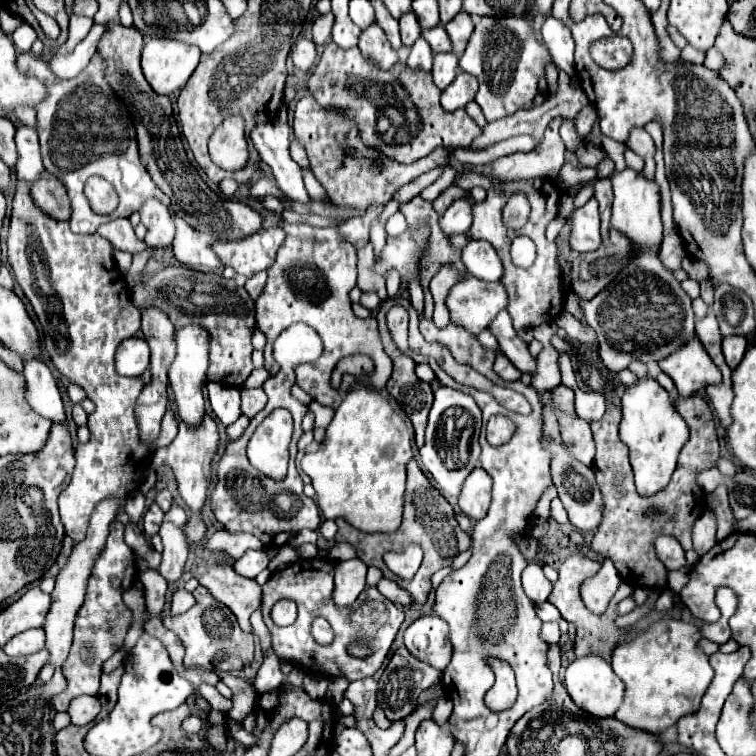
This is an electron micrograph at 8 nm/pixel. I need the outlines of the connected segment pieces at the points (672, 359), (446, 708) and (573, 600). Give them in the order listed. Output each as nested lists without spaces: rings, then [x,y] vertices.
[[[697,337],[659,361],[659,367],[673,379],[681,397],[695,395],[707,385],[719,385],[721,381],[719,369],[715,367]]]
[[[447,697],[437,699],[437,703],[433,705],[433,721],[439,721],[439,725],[445,727],[445,723],[451,717],[451,709],[453,709],[453,703]]]
[[[571,555],[567,557],[567,561],[561,565],[559,569],[559,579],[553,583],[553,591],[549,595],[549,603],[553,603],[565,621],[573,623],[575,629],[577,629],[577,635],[575,635],[575,655],[577,657],[583,657],[583,655],[601,655],[603,658],[611,657],[615,644],[623,635],[625,635],[625,629],[619,629],[615,625],[615,619],[617,619],[617,603],[625,597],[631,597],[633,589],[627,585],[627,583],[621,583],[619,591],[615,593],[615,597],[611,599],[609,603],[609,609],[603,613],[603,615],[595,615],[591,613],[583,601],[581,601],[581,595],[579,595],[579,589],[581,589],[581,583],[589,577],[593,577],[597,571],[599,571],[599,563],[593,563],[591,559],[583,557],[583,555]]]

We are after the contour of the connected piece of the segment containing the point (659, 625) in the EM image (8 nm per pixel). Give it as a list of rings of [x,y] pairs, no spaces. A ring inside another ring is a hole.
[[[661,619],[635,639],[619,643],[613,651],[613,671],[625,683],[625,697],[617,719],[633,729],[661,733],[681,717],[699,709],[701,697],[713,679],[709,657],[697,649],[701,633],[695,625],[675,619]]]

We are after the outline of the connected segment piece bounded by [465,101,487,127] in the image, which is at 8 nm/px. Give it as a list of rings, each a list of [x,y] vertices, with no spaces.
[[[471,101],[467,107],[467,113],[469,113],[469,117],[479,125],[479,127],[485,127],[487,125],[487,119],[485,119],[485,115],[483,115],[483,111],[481,111],[481,107],[475,103],[475,101]]]

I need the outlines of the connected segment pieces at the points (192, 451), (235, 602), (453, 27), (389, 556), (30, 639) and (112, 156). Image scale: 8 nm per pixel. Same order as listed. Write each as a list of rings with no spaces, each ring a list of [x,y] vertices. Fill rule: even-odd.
[[[205,417],[203,423],[199,425],[199,429],[189,429],[187,425],[179,423],[179,433],[171,441],[171,445],[167,445],[163,449],[157,449],[151,457],[151,469],[157,469],[159,465],[167,463],[175,471],[175,477],[177,477],[177,483],[179,483],[179,493],[181,493],[185,505],[191,511],[191,517],[189,517],[187,525],[183,527],[183,531],[187,533],[189,547],[201,545],[203,539],[205,539],[205,533],[207,533],[207,525],[201,519],[201,511],[203,511],[207,491],[209,491],[209,485],[211,485],[211,463],[213,463],[213,457],[217,453],[217,447],[219,447],[217,425],[211,417]]]
[[[203,561],[195,563],[195,577],[217,601],[225,603],[233,611],[245,633],[253,633],[249,617],[263,605],[263,593],[255,579],[241,577],[231,567],[219,567],[215,563],[207,565]]]
[[[465,11],[457,13],[457,15],[447,23],[445,29],[447,29],[447,33],[449,33],[451,41],[453,41],[453,51],[455,51],[455,53],[461,53],[461,51],[467,47],[467,41],[469,41],[469,37],[471,37],[471,33],[473,33],[471,15],[465,13]]]
[[[417,545],[407,547],[403,553],[385,553],[385,565],[401,579],[411,579],[423,559],[423,551]]]
[[[27,629],[19,635],[15,635],[7,645],[5,653],[9,657],[19,657],[19,655],[31,655],[35,651],[41,651],[45,647],[45,631],[43,629]]]
[[[93,55],[89,65],[75,79],[69,81],[57,79],[49,71],[49,65],[43,61],[43,77],[37,79],[43,79],[47,87],[47,101],[35,105],[43,163],[45,169],[57,179],[61,179],[69,191],[73,205],[69,225],[73,233],[95,233],[101,223],[107,223],[117,217],[129,217],[131,213],[141,209],[143,201],[149,199],[149,193],[153,193],[155,199],[169,207],[169,199],[165,197],[165,193],[161,193],[161,189],[157,189],[147,169],[139,161],[133,123],[121,99],[107,85],[105,65],[99,55]],[[91,175],[99,175],[115,187],[119,195],[119,205],[113,213],[97,215],[85,199],[83,185]]]

